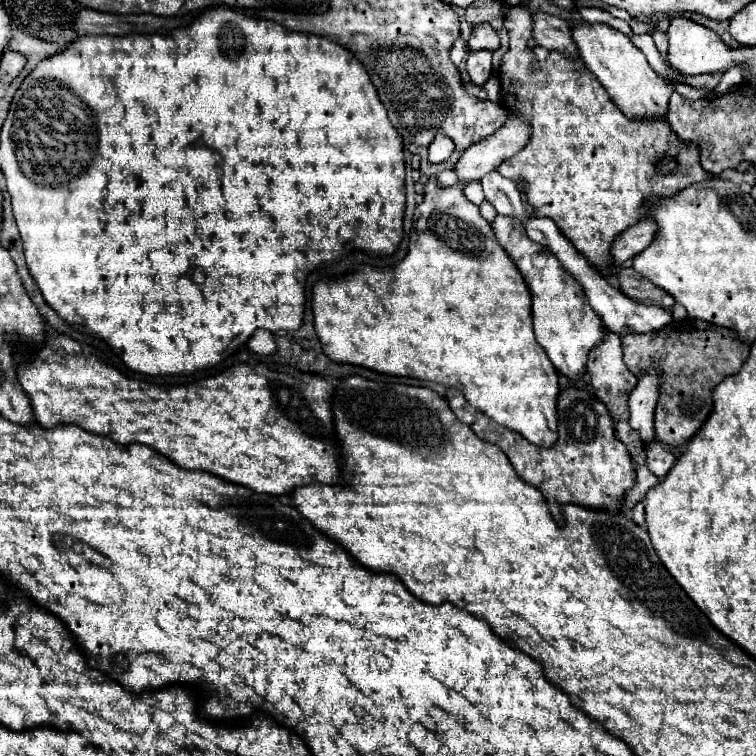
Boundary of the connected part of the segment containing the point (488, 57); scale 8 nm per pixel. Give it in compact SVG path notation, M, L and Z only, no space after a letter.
M488 50L470 52L470 56L466 60L466 70L474 84L484 86L484 82L492 76L492 52L488 52Z

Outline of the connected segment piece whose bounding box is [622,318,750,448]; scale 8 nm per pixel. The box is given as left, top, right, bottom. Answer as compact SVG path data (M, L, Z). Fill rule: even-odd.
M686 318L686 320L680 320L680 322L670 322L666 328L658 330L658 332L648 332L648 334L628 332L626 336L622 336L624 362L626 362L628 368L648 368L652 362L660 362L660 366L664 370L664 374L662 374L662 392L660 392L660 398L658 398L658 404L656 404L656 418L654 418L656 436L658 436L660 442L678 448L678 446L688 444L688 440L702 428L704 420L712 412L712 392L714 392L714 388L724 378L736 374L742 368L742 364L746 362L748 354L750 354L750 346L736 340L736 338L738 336L732 330L718 328L714 324L694 320L694 318Z

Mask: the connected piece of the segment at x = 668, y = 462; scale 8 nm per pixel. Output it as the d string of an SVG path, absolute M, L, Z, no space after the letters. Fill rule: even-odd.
M652 442L646 452L648 452L648 464L646 464L646 466L648 466L658 478L664 478L666 472L674 466L676 456L674 456L664 444L660 444L660 442Z

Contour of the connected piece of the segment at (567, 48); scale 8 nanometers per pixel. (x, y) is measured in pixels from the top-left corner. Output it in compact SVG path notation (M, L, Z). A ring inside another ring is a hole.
M534 12L534 38L540 46L548 50L558 50L568 58L578 58L578 48L572 40L572 30L568 22L558 16Z

